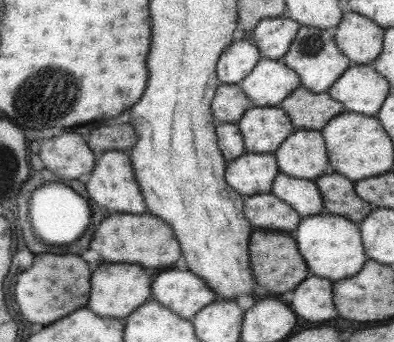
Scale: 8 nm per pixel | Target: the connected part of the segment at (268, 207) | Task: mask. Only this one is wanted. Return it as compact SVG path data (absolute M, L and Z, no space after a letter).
M256 194L243 198L244 217L256 228L292 231L301 217L274 194Z

